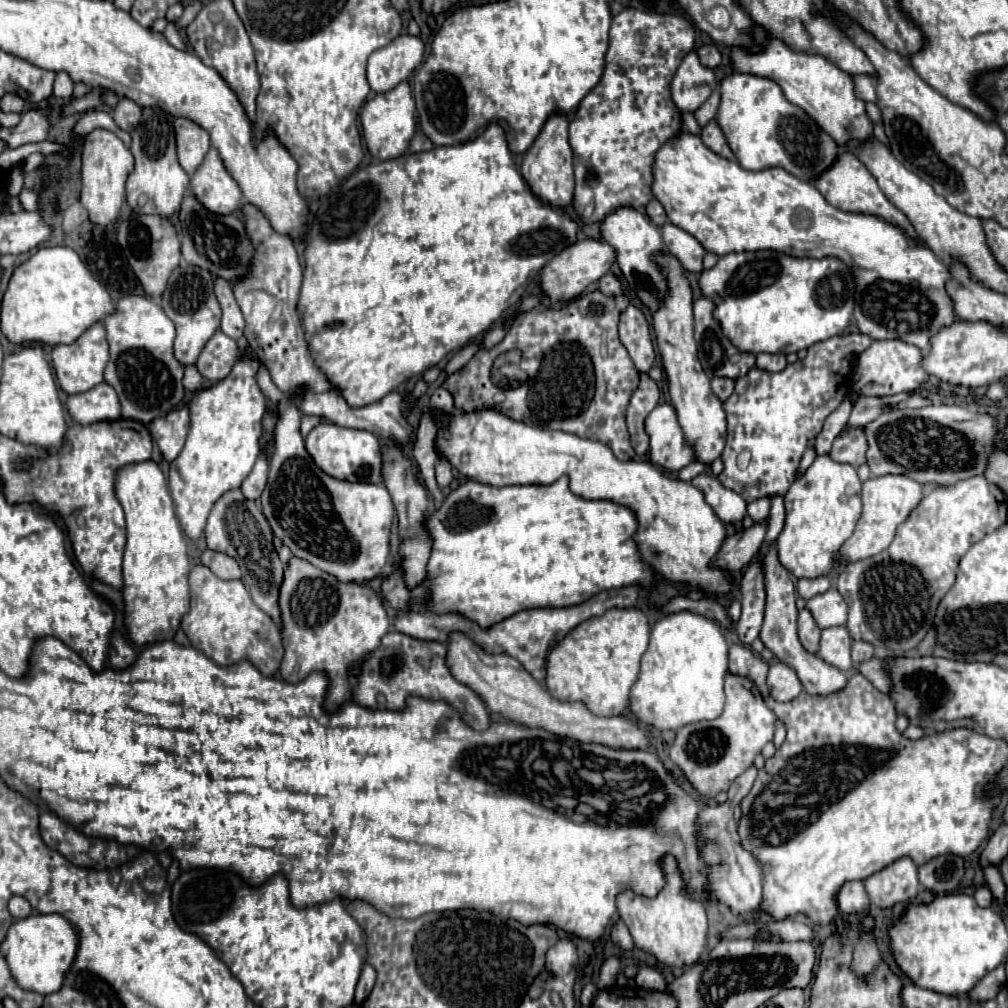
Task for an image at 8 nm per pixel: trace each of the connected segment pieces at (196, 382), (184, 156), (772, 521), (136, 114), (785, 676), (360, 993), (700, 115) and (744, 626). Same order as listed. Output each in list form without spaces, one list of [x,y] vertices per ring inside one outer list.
[[[190,365],[185,368],[182,384],[186,391],[194,392],[202,383],[202,376],[196,365]]]
[[[175,118],[173,128],[177,138],[179,164],[191,176],[197,170],[197,166],[203,162],[203,156],[209,150],[209,134],[187,118]]]
[[[773,496],[771,498],[771,518],[769,518],[769,524],[767,524],[767,536],[765,536],[765,542],[773,542],[777,540],[781,528],[783,528],[783,522],[785,522],[785,508],[783,508],[783,498],[781,496]]]
[[[121,98],[113,108],[113,120],[119,128],[131,132],[141,120],[141,106],[129,98]]]
[[[777,662],[769,668],[769,676],[767,676],[767,686],[771,696],[777,702],[789,702],[793,698],[797,698],[797,694],[801,694],[803,686],[795,674],[793,668],[789,668],[783,662]]]
[[[365,964],[361,970],[357,988],[355,988],[355,1006],[359,1006],[367,998],[367,994],[373,990],[373,986],[375,986],[375,970],[373,970],[373,966]]]
[[[715,90],[715,92],[707,98],[707,102],[695,112],[695,118],[697,118],[697,122],[699,122],[701,126],[705,126],[709,120],[713,120],[713,118],[717,116],[719,102],[721,102],[721,94],[719,94],[719,90]]]
[[[759,562],[747,568],[737,588],[743,604],[743,614],[737,622],[737,636],[745,646],[749,646],[761,632],[763,608],[765,608],[765,584],[763,584],[763,570]]]

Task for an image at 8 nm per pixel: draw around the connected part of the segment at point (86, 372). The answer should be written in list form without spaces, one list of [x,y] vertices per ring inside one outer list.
[[[95,322],[89,330],[85,330],[85,334],[81,334],[81,338],[77,338],[73,344],[59,344],[53,348],[51,352],[51,362],[57,374],[57,382],[59,386],[67,392],[67,394],[79,394],[79,392],[87,392],[93,386],[103,382],[103,372],[105,372],[105,364],[109,360],[109,346],[105,340],[105,328],[103,322]]]

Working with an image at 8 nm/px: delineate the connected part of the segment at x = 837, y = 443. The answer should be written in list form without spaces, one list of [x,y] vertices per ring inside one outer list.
[[[845,428],[835,440],[833,440],[833,448],[829,452],[829,456],[835,462],[847,462],[855,468],[859,468],[861,464],[867,462],[865,452],[867,452],[869,444],[865,438],[863,428]]]

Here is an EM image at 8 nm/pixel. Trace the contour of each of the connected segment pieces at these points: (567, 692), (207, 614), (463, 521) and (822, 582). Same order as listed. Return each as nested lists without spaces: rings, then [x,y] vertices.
[[[609,608],[603,616],[575,626],[547,656],[547,690],[563,702],[583,702],[597,716],[619,716],[629,706],[629,692],[639,674],[639,660],[649,644],[647,616],[637,608]]]
[[[199,564],[189,574],[189,596],[191,606],[181,620],[181,628],[193,648],[205,652],[219,666],[249,660],[265,676],[273,676],[279,670],[283,660],[281,632],[277,624],[253,604],[241,580],[221,580]]]
[[[561,476],[557,482],[549,484],[549,486],[501,486],[501,488],[495,488],[495,486],[489,486],[489,484],[481,484],[481,482],[475,482],[475,480],[467,480],[465,484],[461,484],[459,488],[455,488],[447,498],[445,502],[437,508],[437,510],[431,510],[425,518],[425,528],[429,532],[429,536],[433,538],[433,546],[431,546],[431,558],[429,558],[429,564],[427,564],[427,578],[417,584],[415,588],[407,588],[405,584],[405,578],[403,578],[403,568],[397,564],[393,566],[391,574],[383,580],[381,584],[381,592],[383,592],[383,598],[389,602],[391,608],[395,610],[411,610],[411,608],[425,608],[427,612],[431,614],[449,614],[449,612],[457,612],[473,622],[477,622],[483,630],[487,630],[489,626],[521,612],[521,610],[527,610],[527,608],[561,608],[561,606],[575,606],[575,604],[581,604],[585,600],[589,600],[593,594],[599,594],[603,590],[609,590],[609,588],[621,588],[621,586],[627,586],[627,584],[641,584],[641,586],[649,586],[655,572],[653,568],[643,562],[639,550],[637,550],[637,544],[633,540],[633,534],[637,532],[637,520],[635,520],[635,514],[621,506],[621,504],[615,504],[615,502],[607,502],[607,500],[583,500],[579,496],[575,496],[571,490],[569,490],[569,478],[567,476]]]
[[[819,576],[819,578],[803,578],[799,580],[797,584],[797,592],[799,596],[803,596],[805,600],[817,596],[817,594],[823,594],[825,590],[829,590],[833,584],[829,580],[829,576]]]

